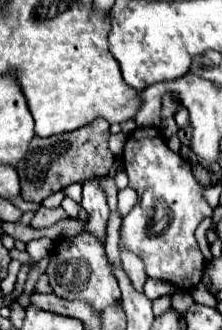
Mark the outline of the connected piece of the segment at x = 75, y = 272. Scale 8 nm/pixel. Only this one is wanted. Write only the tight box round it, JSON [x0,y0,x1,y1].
[47,233,121,313]

